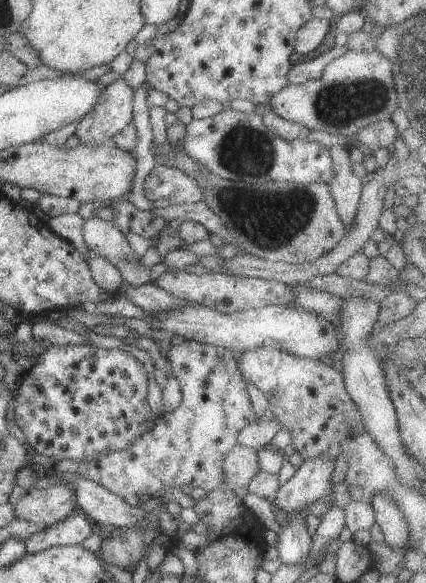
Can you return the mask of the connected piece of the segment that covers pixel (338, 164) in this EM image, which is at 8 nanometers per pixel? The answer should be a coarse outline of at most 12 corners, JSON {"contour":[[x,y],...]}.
{"contour":[[329,147],[330,193],[346,230],[358,213],[363,184],[349,150]]}

